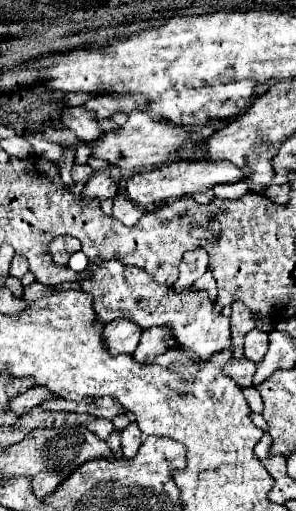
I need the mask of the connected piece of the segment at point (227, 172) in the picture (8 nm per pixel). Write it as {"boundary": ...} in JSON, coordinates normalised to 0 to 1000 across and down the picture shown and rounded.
{"boundary":[[[706,311],[584,315],[584,319],[544,323],[537,331],[449,342],[429,354],[429,382],[456,401],[497,405],[503,397],[537,397],[537,393],[564,393],[564,389],[611,389],[618,382],[679,378],[679,374],[720,370],[726,362],[747,362],[747,358],[801,358],[841,342],[848,342],[848,335],[814,335],[807,327],[794,327],[774,315],[706,315]]]}

